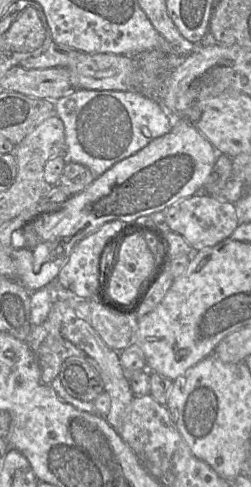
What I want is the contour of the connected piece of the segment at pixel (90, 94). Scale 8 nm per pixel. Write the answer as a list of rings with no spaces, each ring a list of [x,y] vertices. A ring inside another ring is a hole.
[[[72,89],[54,101],[55,114],[61,119],[65,132],[65,164],[75,162],[87,167],[94,177],[106,172],[117,162],[135,154],[155,138],[167,134],[176,116],[169,113],[160,101],[136,91],[99,91]]]

